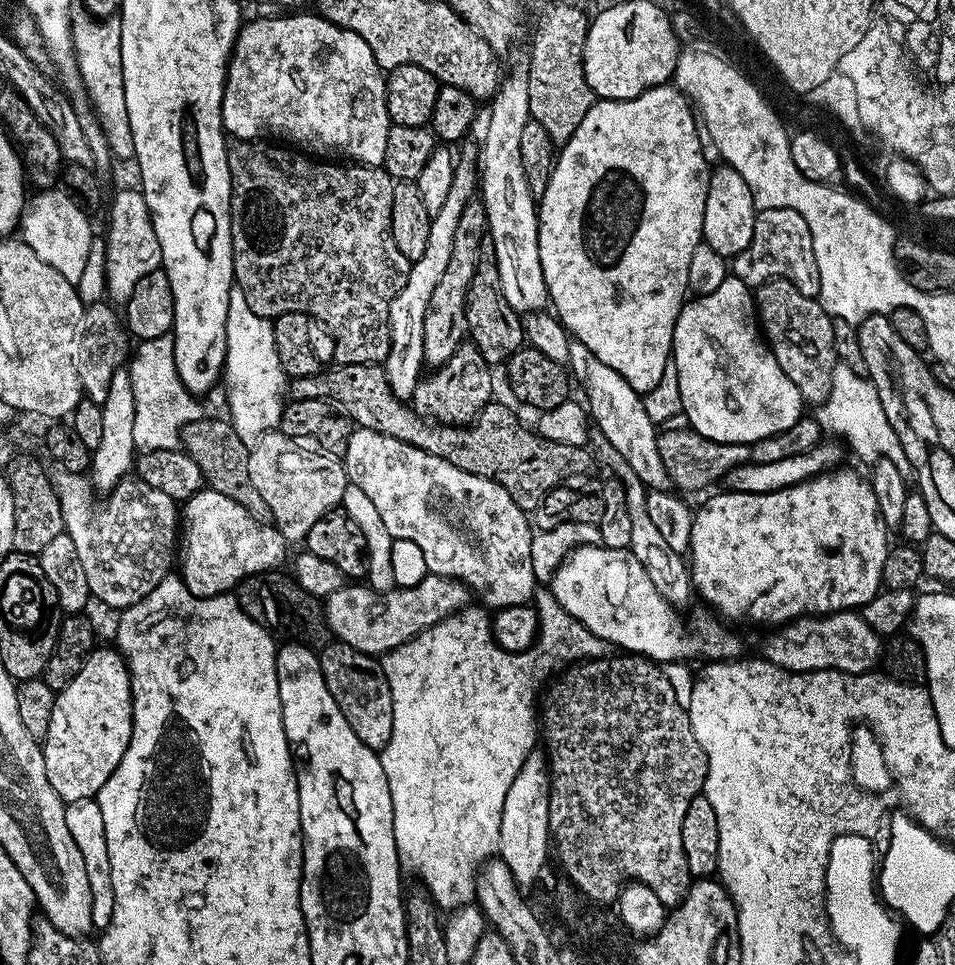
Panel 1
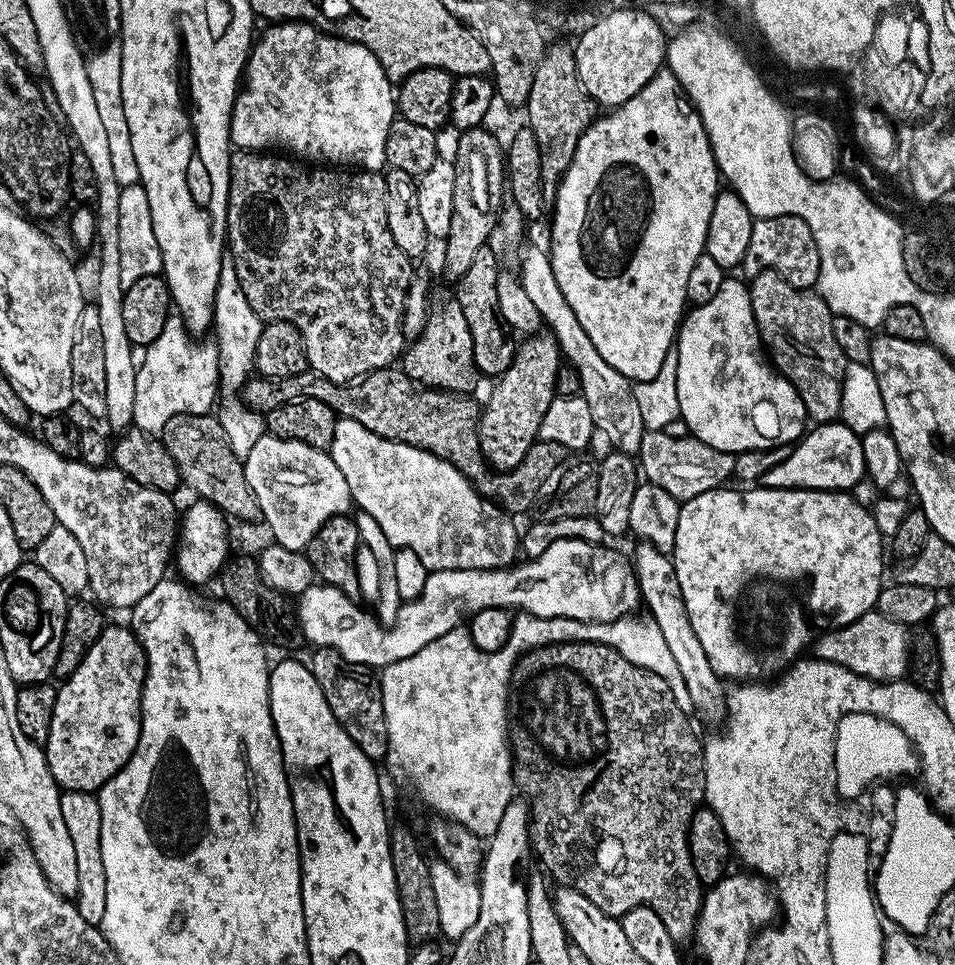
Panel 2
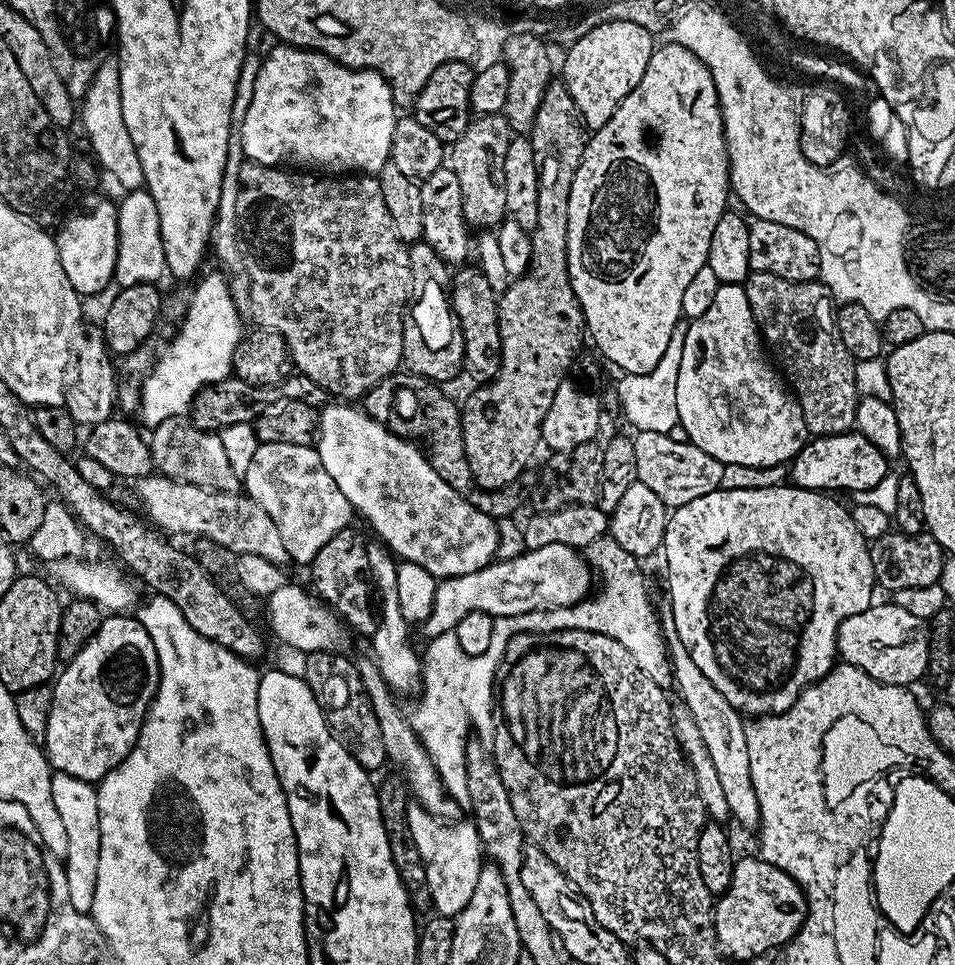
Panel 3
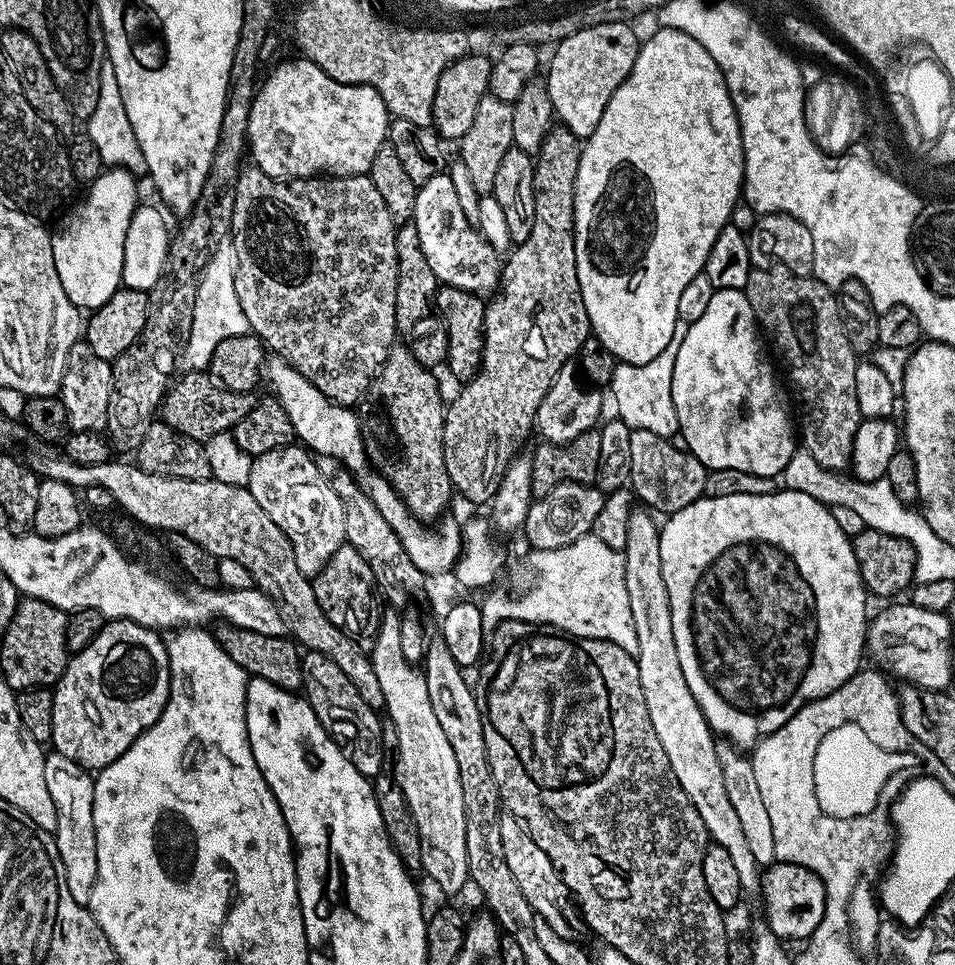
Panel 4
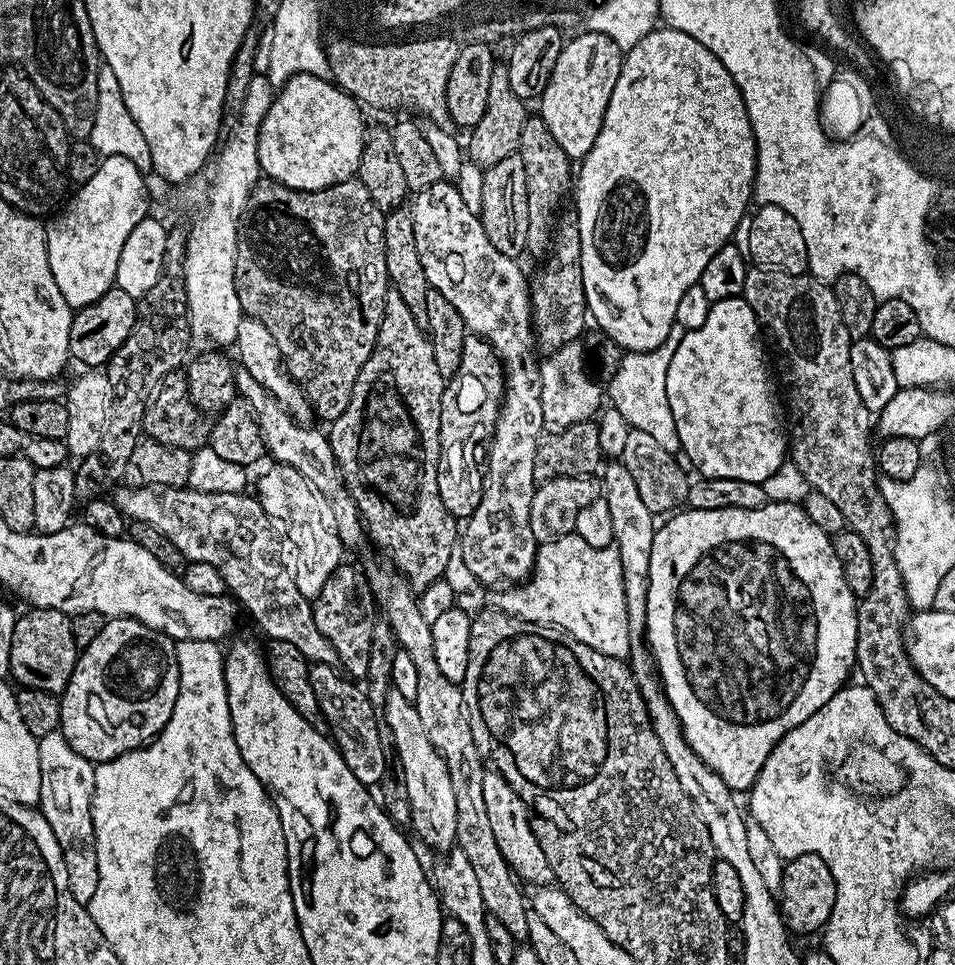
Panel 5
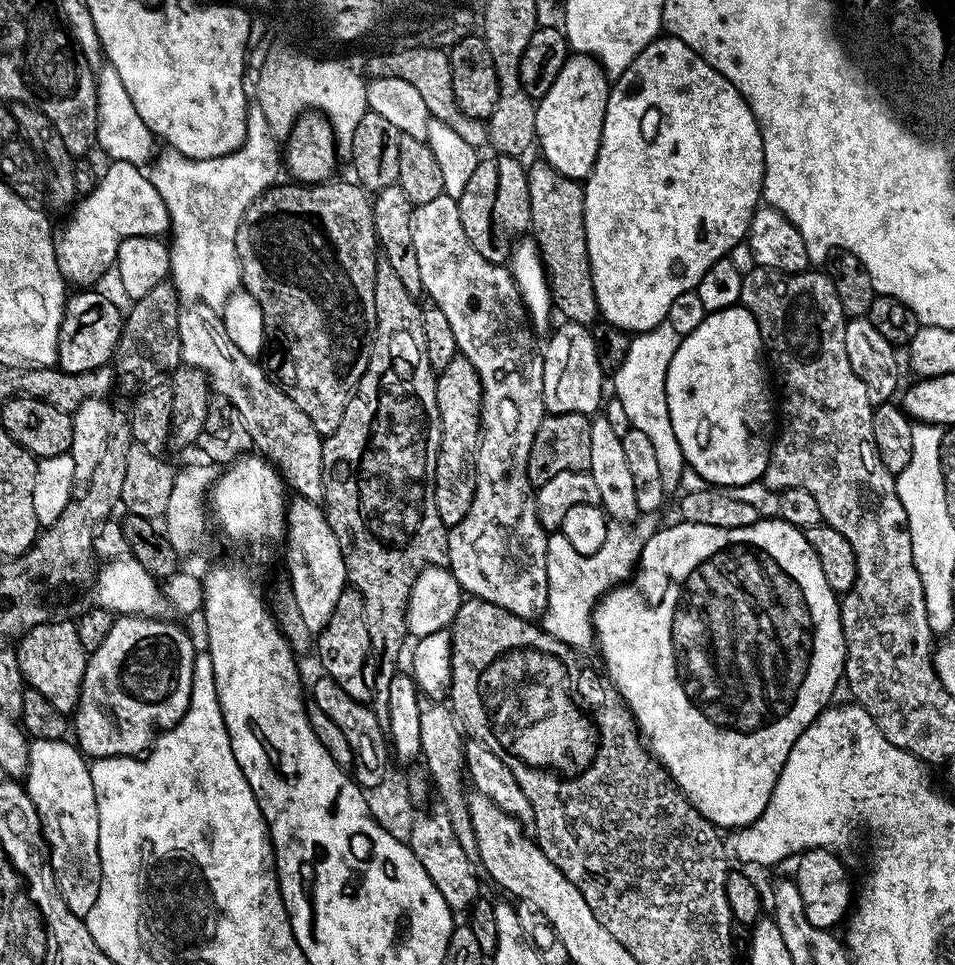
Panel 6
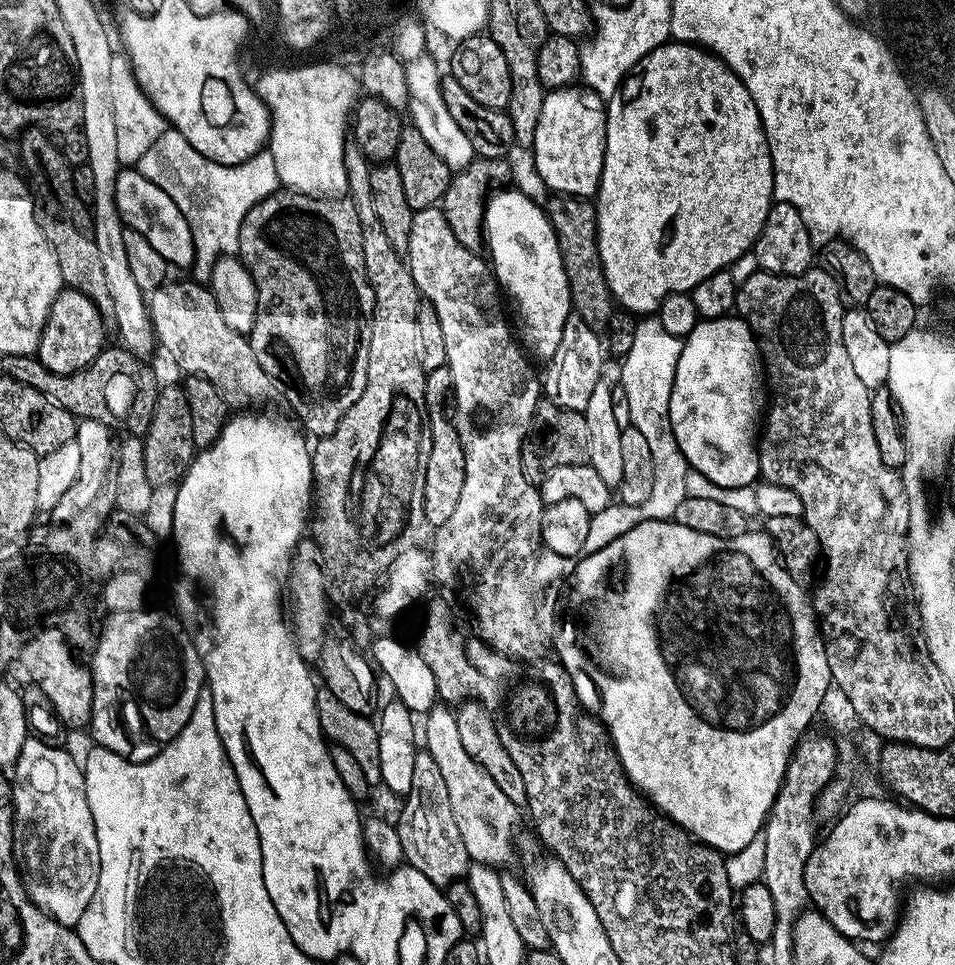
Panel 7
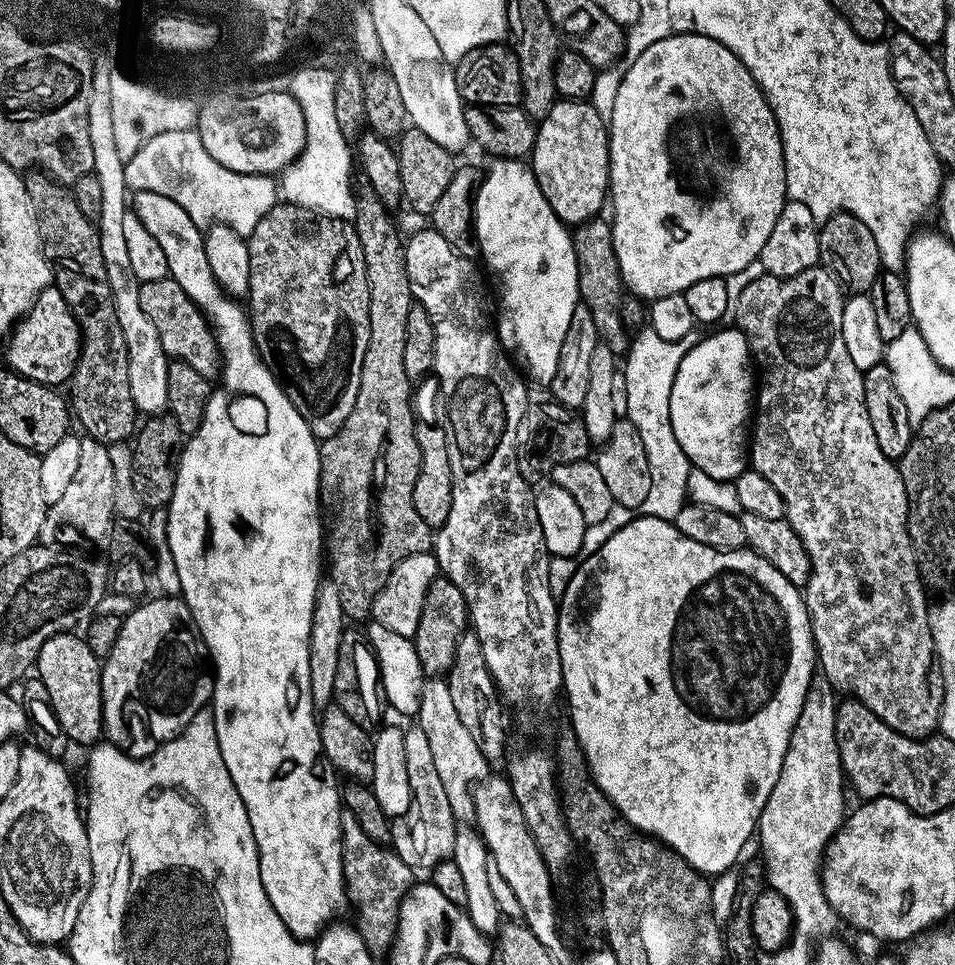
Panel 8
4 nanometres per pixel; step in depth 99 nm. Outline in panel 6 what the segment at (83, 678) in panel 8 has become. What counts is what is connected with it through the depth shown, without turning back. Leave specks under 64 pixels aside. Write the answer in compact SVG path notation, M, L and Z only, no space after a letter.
M57 618L31 628L19 637L16 657L25 685L31 691L42 694L42 698L46 698L54 710L65 714L75 713L89 653L85 652L82 642L78 642L78 630L71 619Z

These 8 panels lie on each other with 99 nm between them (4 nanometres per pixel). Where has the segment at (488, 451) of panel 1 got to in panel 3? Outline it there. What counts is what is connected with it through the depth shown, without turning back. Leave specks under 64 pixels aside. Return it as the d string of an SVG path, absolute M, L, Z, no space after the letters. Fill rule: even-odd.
M300 373L290 374L277 384L262 385L242 382L241 379L231 376L220 383L211 384L196 395L190 409L190 419L199 429L217 433L232 425L255 423L266 406L282 400L300 401L318 410L329 403L330 394L320 384ZM393 374L387 376L380 383L375 384L373 388L367 389L362 397L362 407L370 418L374 418L378 423L383 424L385 428L389 428L391 432L397 436L405 438L411 437L412 428L418 435L424 439L423 447L426 449L429 464L437 474L444 479L447 484L454 486L454 490L458 490L458 494L462 494L462 498L466 498L466 502L470 502L470 506L474 506L478 510L482 510L482 514L493 518L501 518L500 516L508 516L520 504L519 487L516 484L508 484L504 488L498 490L486 490L476 485L476 480L472 477L470 464L464 453L464 421L462 419L462 408L459 403L455 404L446 393L443 387L437 386L432 382L420 382L416 388L416 417L412 420L412 383L413 377L408 374Z

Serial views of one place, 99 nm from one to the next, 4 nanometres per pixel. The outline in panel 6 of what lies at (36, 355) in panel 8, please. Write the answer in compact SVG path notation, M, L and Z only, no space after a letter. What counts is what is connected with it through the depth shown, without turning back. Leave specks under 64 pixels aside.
M76 290L64 301L64 313L58 330L56 364L59 369L70 374L93 371L107 365L113 359L116 343L120 341L120 331L124 329L122 308L108 296L96 290Z

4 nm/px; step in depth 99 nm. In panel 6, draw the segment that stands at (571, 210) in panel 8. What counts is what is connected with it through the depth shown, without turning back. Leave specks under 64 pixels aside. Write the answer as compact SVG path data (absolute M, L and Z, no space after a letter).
M569 55L568 61L558 70L554 86L536 105L536 144L539 155L552 167L571 180L581 182L592 173L602 142L602 126L606 118L610 77L592 56Z

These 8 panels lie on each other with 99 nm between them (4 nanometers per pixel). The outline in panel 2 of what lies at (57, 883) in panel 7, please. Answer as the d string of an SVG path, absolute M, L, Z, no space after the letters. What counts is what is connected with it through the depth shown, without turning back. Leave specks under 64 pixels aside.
M61 791L62 822L66 822L66 830L70 830L70 838L74 841L74 858L78 865L78 890L74 903L78 914L86 918L86 922L99 926L102 914L106 914L106 869L102 867L102 814L99 799L91 792Z

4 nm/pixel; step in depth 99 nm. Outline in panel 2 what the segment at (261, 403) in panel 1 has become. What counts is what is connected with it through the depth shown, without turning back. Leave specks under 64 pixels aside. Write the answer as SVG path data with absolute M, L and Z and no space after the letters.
M225 262L222 266L214 298L212 322L214 333L216 332L214 337L216 352L220 355L218 419L230 450L234 450L236 457L243 461L250 454L254 442L258 442L258 438L266 435L265 417L259 412L253 412L241 399L241 389L253 375L256 366L258 338L262 334L264 324L259 314L246 302L246 294L242 294L242 282L238 282L238 270L234 270L230 262Z

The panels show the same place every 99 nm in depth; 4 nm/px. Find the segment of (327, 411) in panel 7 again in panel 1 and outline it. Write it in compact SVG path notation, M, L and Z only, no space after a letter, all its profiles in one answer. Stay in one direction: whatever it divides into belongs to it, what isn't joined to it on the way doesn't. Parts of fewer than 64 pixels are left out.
M233 139L228 144L228 169L230 170L230 178L232 179L232 274L234 277L235 287L242 290L242 294L246 294L246 306L250 306L250 310L254 310L254 314L259 316L266 316L269 318L275 318L286 314L287 312L306 312L309 316L313 316L314 319L319 320L325 328L332 334L333 340L336 345L334 346L334 360L337 365L343 364L378 364L383 365L384 360L388 357L388 351L390 350L390 338L388 337L388 307L390 302L394 302L394 298L402 290L402 286L406 286L406 278L408 277L408 269L410 267L410 261L402 254L402 250L398 250L398 246L394 246L394 238L392 237L392 231L390 230L390 206L392 205L392 199L394 198L393 179L384 171L380 166L345 166L340 162L332 162L336 164L319 164L316 159L311 155L305 154L300 150L293 150L288 146L281 146L276 142L265 142L264 140L237 140Z

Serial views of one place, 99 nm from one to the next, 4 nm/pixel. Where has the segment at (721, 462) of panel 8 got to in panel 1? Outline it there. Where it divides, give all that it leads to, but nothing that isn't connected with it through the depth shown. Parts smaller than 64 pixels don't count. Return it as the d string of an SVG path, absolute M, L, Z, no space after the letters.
M729 274L711 294L689 299L678 314L672 339L671 363L678 370L678 394L682 416L687 427L719 444L751 446L762 438L770 438L782 430L790 430L798 422L806 405L798 394L798 386L786 378L778 358L762 335L753 289Z

